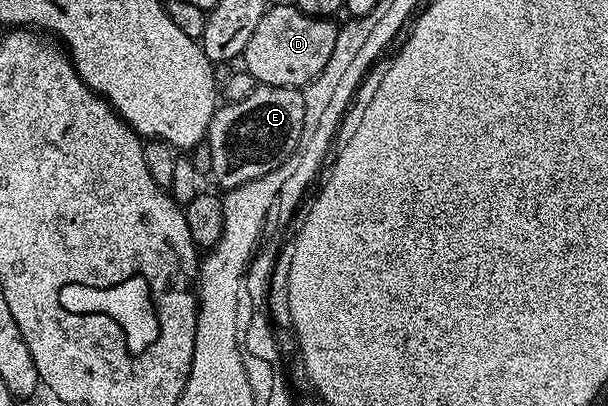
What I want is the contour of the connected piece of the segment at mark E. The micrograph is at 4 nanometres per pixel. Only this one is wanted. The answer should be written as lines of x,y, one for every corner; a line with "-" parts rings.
257,85
245,101
223,103
211,119
205,140
212,177
223,189
243,189
254,179
265,177
297,148
304,116
305,97
297,87

